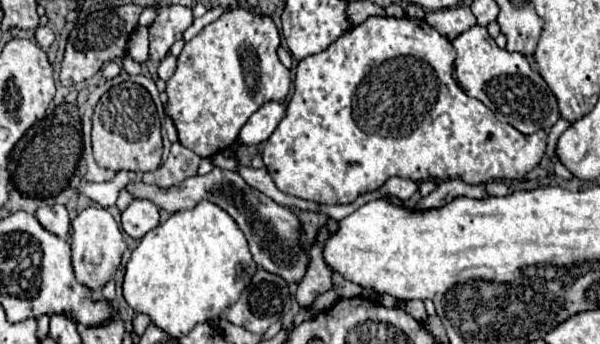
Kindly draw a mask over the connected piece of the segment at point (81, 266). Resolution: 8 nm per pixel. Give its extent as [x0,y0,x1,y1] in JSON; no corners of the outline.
[72,207,126,291]

